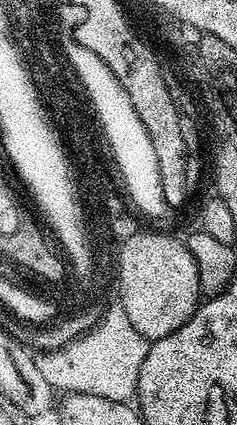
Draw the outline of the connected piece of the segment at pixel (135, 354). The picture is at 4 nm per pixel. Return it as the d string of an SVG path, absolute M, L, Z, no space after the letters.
M121 307L110 309L98 321L91 333L54 349L51 353L37 354L40 375L51 389L63 394L87 393L100 395L100 399L129 402L138 392L140 367L144 367L148 342L132 327L128 315Z

